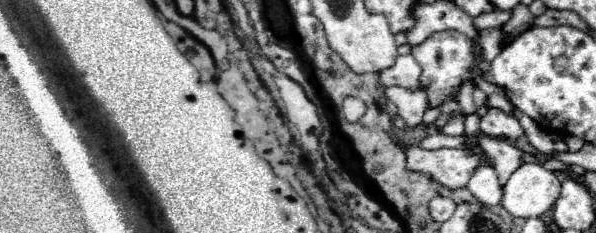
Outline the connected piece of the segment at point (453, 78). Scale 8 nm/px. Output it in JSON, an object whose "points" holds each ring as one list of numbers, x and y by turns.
{"points":[[456,30,436,32,426,42,412,48,412,56,422,66,422,84,426,86,426,94,430,100,430,106,440,106,446,98,458,92,460,84,466,80,472,80,472,40]]}

